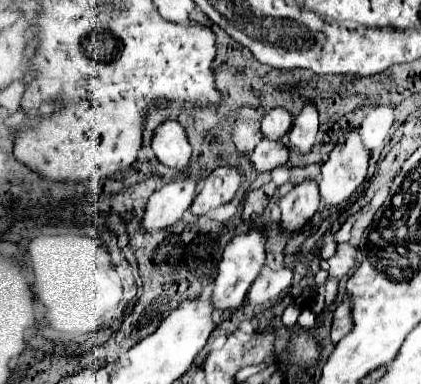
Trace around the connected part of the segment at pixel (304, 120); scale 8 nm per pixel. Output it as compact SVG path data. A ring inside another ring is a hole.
M306 105L294 119L294 125L288 133L290 145L294 145L296 151L306 153L314 145L316 133L318 133L318 109L316 105Z

